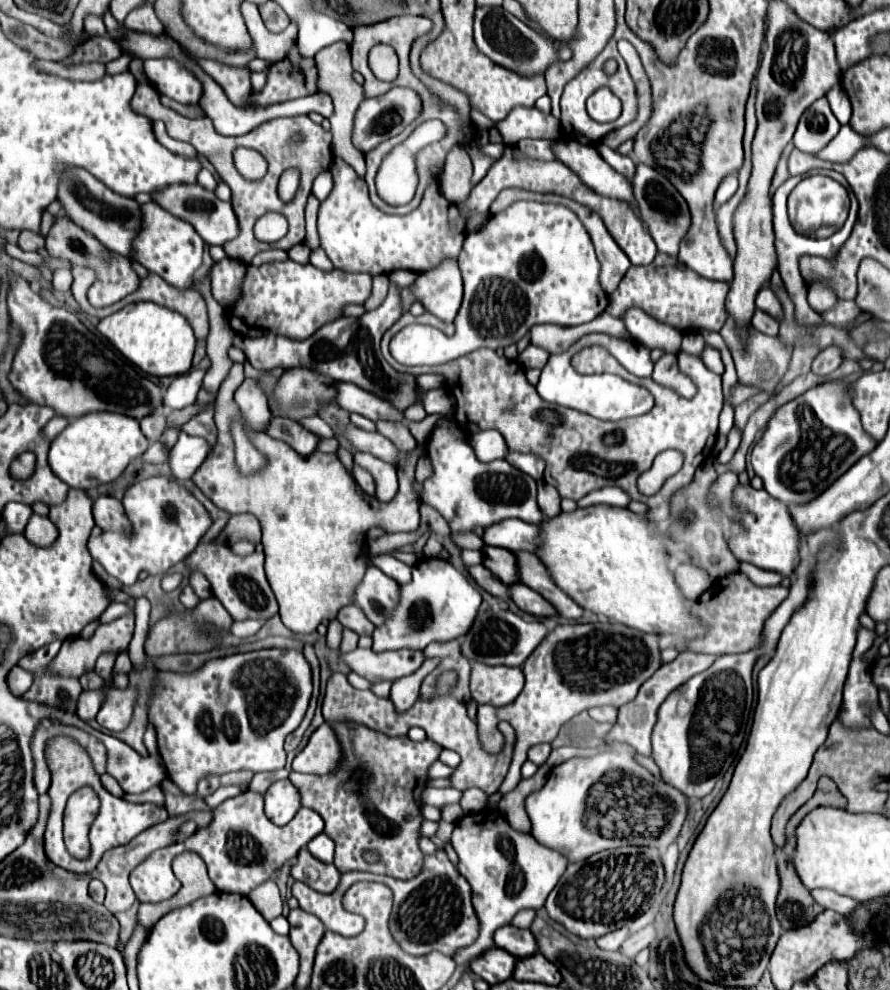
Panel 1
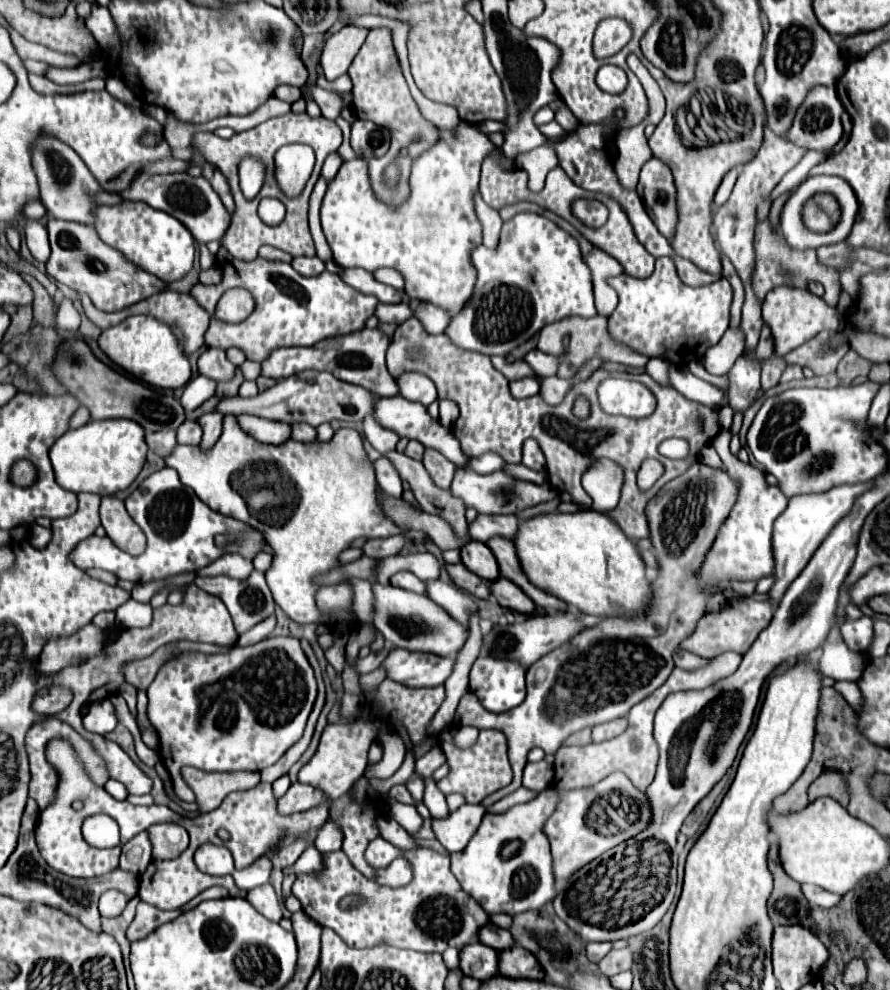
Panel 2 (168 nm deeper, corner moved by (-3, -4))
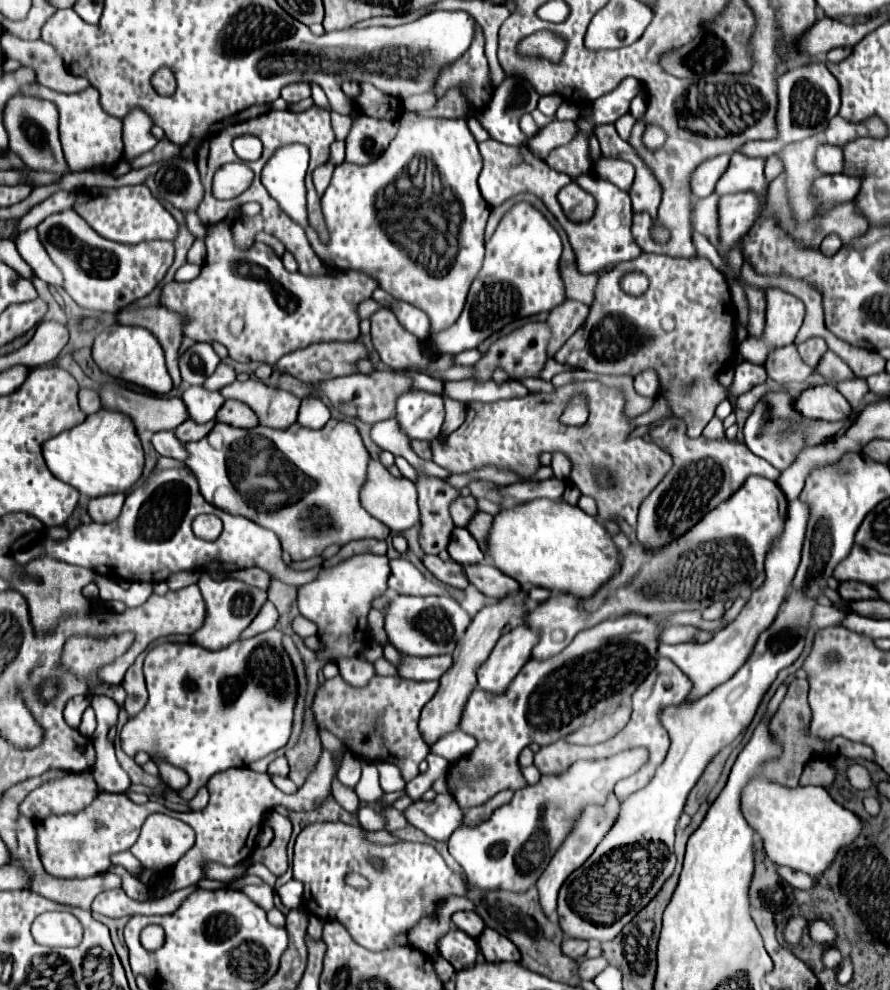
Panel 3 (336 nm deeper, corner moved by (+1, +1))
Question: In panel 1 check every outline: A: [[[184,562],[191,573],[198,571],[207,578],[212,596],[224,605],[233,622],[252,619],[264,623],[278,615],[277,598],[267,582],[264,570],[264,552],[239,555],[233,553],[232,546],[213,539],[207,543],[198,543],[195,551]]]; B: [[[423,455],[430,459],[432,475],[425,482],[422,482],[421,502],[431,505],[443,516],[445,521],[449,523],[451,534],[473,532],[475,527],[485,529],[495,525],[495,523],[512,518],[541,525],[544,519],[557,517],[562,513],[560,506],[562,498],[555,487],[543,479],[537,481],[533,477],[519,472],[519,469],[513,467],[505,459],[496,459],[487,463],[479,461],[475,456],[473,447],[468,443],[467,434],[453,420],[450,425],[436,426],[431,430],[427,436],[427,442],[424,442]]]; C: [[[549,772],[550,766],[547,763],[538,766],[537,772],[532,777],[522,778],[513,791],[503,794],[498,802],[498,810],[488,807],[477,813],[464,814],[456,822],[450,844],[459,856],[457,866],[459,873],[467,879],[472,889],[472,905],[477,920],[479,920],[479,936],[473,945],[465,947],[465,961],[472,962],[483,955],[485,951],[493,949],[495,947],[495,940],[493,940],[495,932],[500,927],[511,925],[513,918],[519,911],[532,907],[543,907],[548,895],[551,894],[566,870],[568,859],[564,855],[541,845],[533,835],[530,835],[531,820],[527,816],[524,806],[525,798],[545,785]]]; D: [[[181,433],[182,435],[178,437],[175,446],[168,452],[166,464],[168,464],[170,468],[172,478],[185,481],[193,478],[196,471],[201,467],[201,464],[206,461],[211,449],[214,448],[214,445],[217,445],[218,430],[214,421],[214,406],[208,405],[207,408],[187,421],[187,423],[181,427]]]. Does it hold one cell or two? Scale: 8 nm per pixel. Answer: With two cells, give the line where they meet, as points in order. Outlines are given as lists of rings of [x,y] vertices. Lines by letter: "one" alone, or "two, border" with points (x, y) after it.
A: one
B: two, border (537, 481), (535, 483), (537, 503), (540, 511), (546, 517)
C: two, border (497, 811), (518, 831), (529, 834)
D: two, border (182, 434), (204, 438), (210, 449)

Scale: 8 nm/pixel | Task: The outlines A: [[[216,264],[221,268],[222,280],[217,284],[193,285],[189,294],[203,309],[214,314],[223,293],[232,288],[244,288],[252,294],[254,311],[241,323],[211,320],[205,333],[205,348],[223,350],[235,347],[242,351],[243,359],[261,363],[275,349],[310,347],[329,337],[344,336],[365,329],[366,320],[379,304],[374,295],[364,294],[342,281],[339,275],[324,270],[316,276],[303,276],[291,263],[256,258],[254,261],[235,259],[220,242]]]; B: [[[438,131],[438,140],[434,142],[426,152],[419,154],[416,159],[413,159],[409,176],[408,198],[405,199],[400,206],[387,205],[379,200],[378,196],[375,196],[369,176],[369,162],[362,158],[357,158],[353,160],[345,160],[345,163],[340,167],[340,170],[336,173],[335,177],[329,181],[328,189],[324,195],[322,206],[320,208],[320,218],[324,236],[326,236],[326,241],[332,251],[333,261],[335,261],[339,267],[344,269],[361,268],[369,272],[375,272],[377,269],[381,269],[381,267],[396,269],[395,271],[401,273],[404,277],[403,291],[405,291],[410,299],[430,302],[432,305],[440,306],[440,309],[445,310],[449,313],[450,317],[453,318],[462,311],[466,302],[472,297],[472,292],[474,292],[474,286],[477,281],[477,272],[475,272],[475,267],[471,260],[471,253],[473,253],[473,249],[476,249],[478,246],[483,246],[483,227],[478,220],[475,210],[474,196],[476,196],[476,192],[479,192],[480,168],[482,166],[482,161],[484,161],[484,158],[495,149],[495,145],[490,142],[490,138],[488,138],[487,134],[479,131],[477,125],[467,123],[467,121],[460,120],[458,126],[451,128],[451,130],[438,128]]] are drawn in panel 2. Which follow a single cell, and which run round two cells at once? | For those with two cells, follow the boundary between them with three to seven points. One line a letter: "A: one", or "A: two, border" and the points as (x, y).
A: one
B: one

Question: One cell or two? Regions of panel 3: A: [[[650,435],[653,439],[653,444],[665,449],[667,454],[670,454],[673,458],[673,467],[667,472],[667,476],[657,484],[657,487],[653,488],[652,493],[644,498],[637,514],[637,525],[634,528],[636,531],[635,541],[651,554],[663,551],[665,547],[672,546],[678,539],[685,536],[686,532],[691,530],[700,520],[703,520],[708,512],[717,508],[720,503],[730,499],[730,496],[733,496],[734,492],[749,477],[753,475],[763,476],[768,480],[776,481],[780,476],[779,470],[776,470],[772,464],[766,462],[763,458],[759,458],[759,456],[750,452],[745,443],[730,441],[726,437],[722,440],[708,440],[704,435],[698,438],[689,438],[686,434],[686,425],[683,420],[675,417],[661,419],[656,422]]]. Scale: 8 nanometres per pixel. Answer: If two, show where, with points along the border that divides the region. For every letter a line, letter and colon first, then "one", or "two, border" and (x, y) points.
A: one

